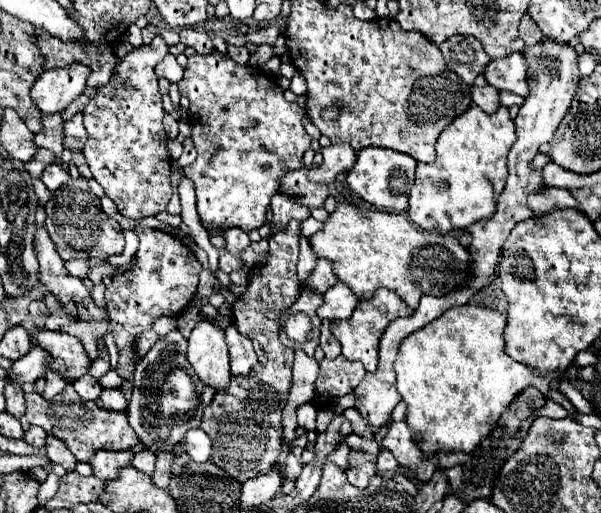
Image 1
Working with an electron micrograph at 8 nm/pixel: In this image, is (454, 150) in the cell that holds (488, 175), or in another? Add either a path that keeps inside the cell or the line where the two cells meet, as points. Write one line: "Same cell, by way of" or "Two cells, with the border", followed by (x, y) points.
Same cell, by way of (478, 168)

